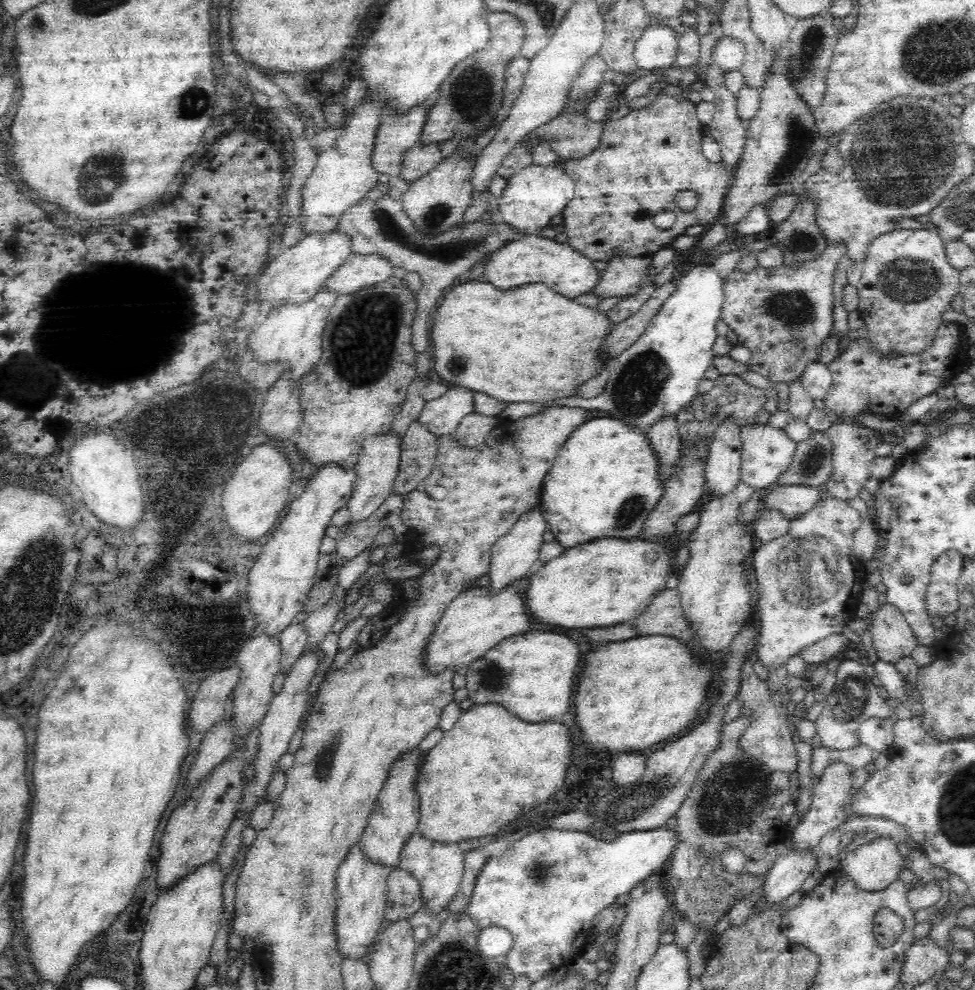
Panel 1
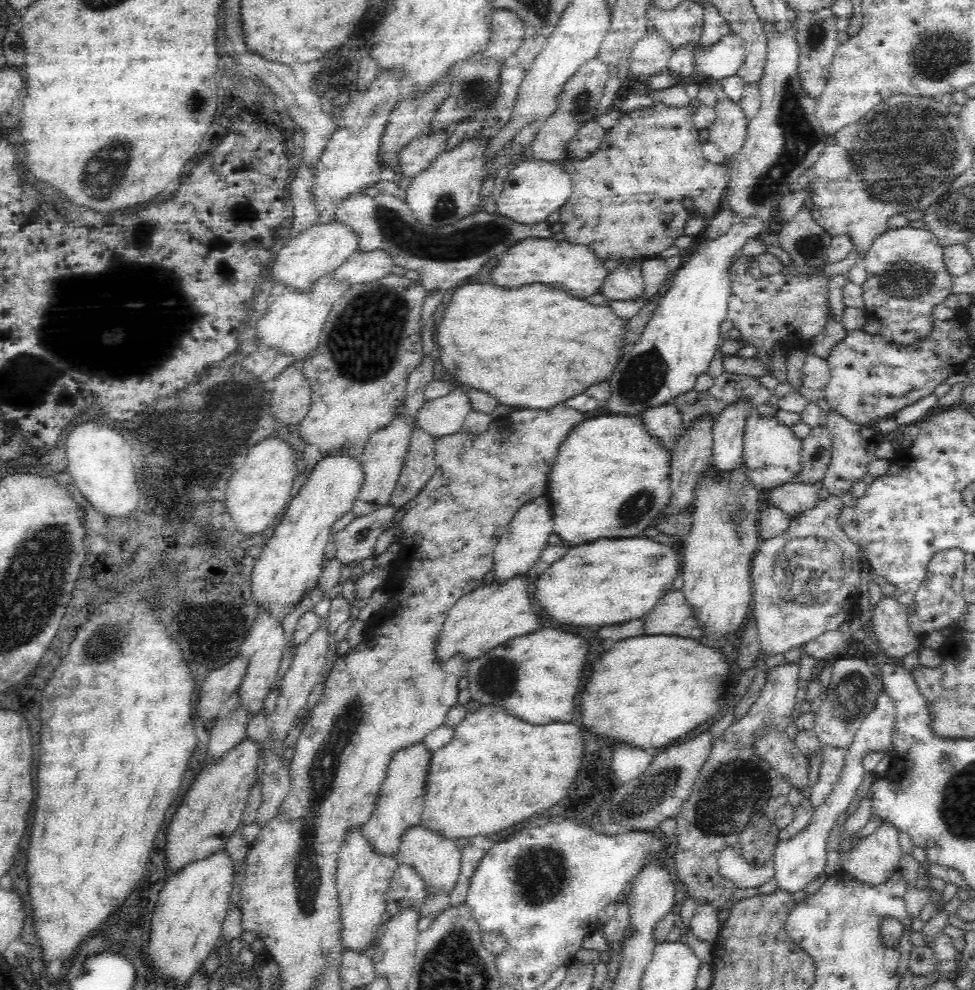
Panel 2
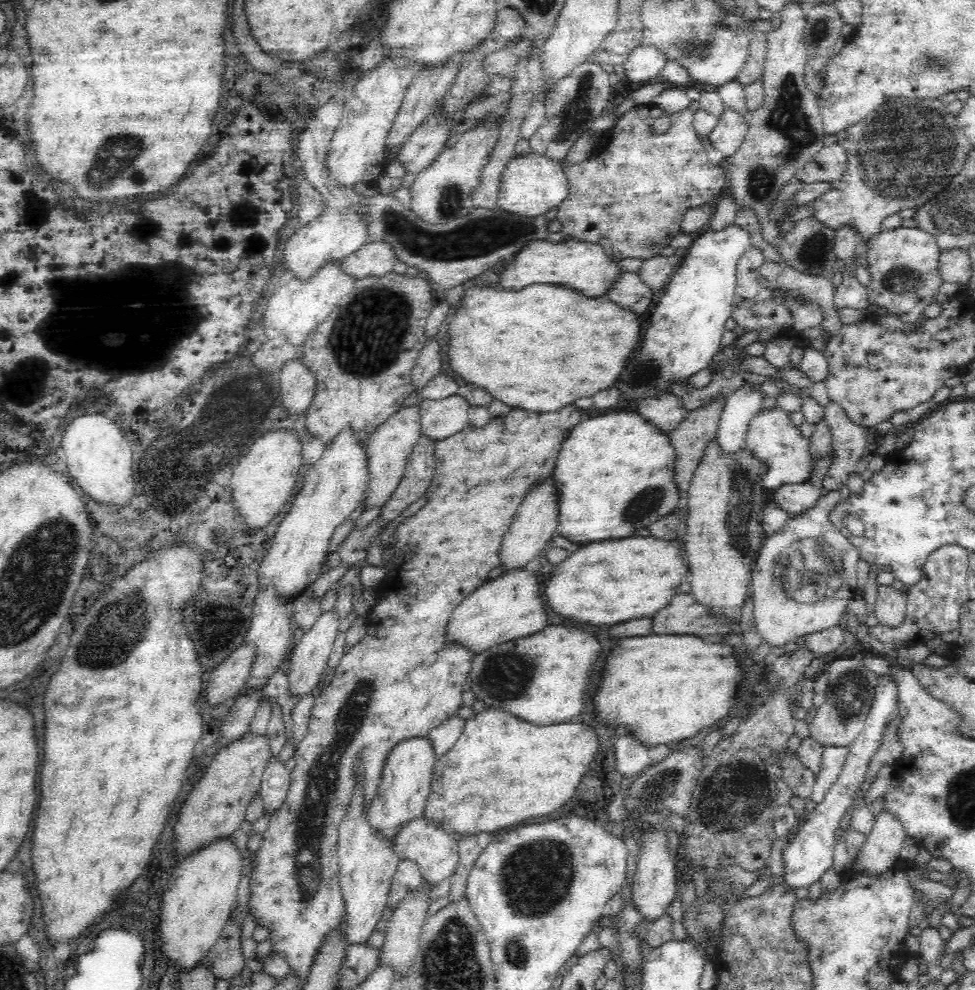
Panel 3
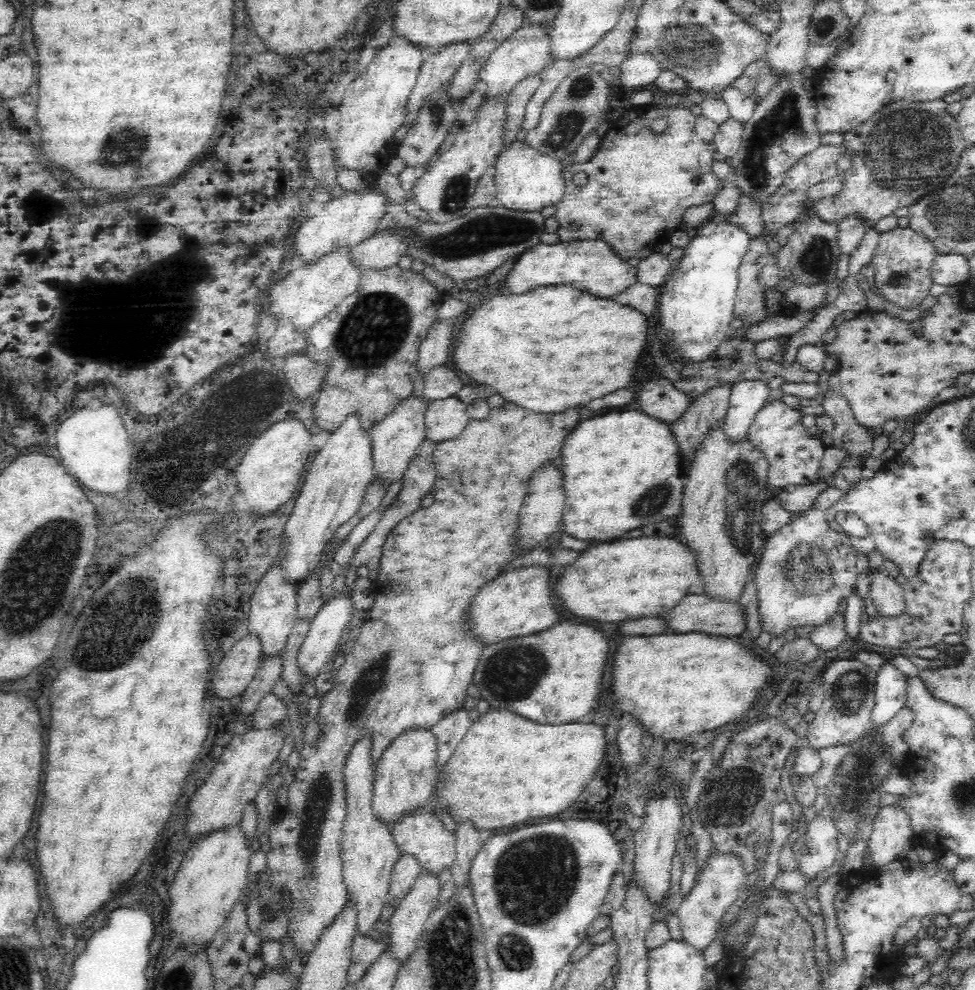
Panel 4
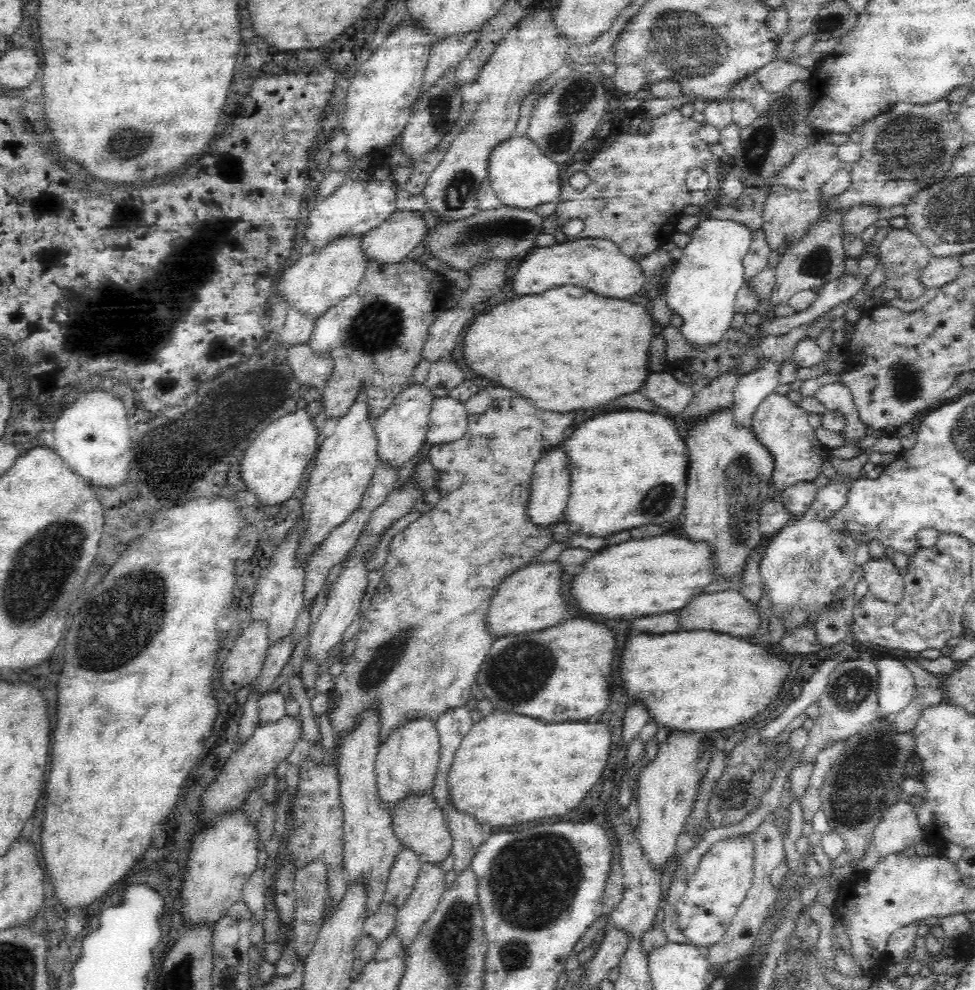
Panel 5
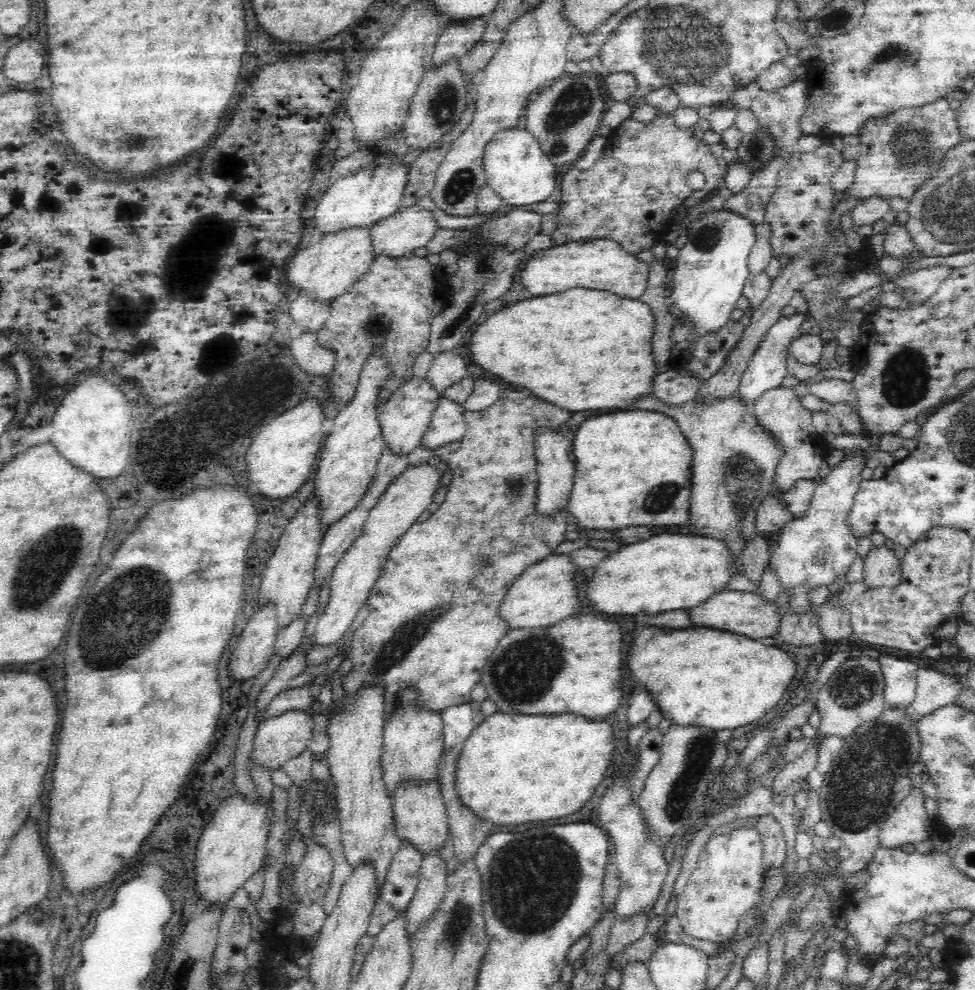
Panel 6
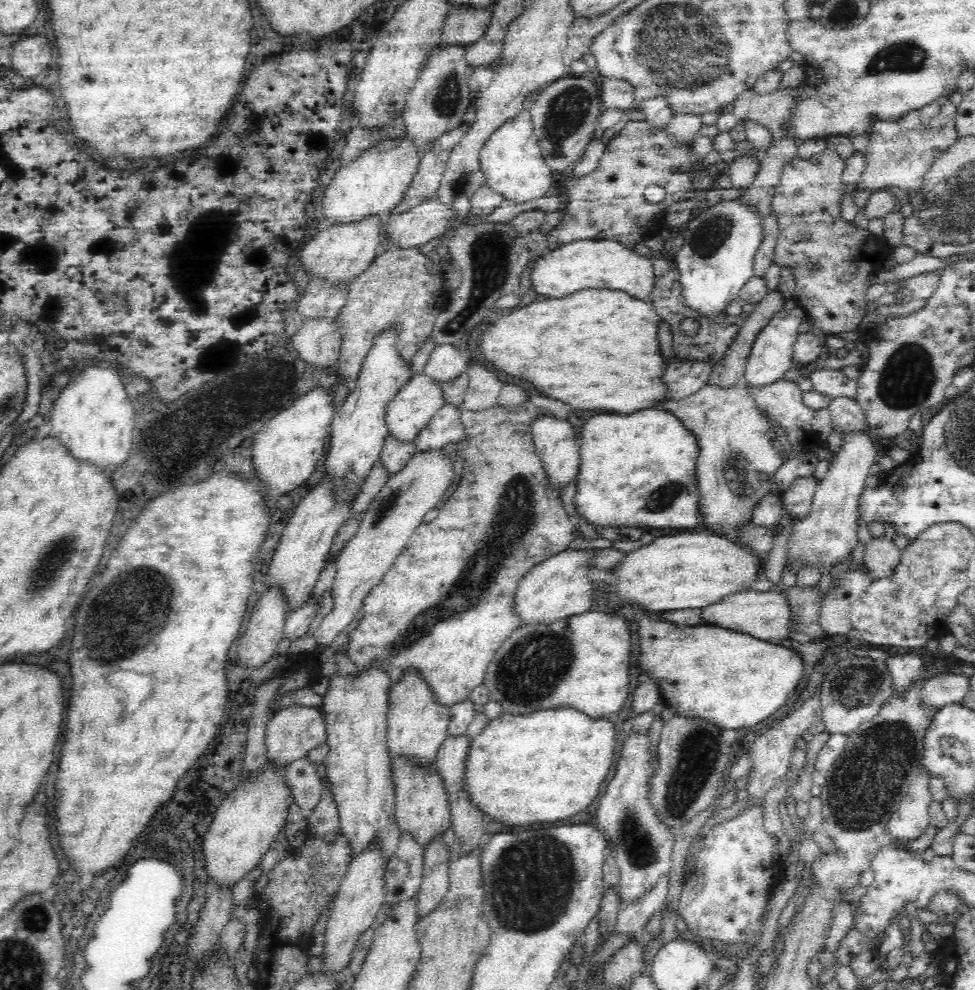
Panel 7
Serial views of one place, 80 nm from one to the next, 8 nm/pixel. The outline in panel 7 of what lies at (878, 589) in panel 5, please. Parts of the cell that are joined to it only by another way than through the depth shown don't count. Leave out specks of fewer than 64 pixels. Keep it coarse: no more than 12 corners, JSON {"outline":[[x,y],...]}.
{"outline":[[872,538],[863,566],[873,582],[896,574],[901,551],[892,539]]}

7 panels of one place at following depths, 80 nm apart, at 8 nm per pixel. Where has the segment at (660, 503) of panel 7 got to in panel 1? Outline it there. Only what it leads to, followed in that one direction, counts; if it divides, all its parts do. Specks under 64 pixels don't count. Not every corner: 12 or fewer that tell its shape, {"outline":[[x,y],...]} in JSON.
{"outline":[[619,420],[586,421],[539,508],[565,549],[632,538],[656,506],[654,452]]}

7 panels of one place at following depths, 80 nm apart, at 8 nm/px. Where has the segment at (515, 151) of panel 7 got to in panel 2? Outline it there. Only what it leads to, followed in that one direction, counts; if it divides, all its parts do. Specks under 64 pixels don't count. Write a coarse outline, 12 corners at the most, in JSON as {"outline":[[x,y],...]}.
{"outline":[[534,159],[500,179],[496,213],[536,226],[568,202],[562,163]]}

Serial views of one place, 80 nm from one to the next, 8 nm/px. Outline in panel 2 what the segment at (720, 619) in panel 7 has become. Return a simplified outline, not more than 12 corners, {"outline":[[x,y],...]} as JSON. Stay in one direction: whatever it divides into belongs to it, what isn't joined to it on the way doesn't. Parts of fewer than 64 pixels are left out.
{"outline":[[681,590],[642,618],[644,634],[699,639],[703,632]]}

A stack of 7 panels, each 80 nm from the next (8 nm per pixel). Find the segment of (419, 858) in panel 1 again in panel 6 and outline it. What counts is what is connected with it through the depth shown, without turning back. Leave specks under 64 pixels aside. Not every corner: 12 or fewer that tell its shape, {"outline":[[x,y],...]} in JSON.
{"outline":[[404,782],[397,835],[420,854],[449,847],[440,783]]}

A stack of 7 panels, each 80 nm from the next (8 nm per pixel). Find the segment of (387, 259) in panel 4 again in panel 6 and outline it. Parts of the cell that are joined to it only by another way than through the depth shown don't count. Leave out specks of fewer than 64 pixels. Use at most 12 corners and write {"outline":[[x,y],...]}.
{"outline":[[428,203],[370,228],[373,255],[400,258],[427,246],[438,225]]}

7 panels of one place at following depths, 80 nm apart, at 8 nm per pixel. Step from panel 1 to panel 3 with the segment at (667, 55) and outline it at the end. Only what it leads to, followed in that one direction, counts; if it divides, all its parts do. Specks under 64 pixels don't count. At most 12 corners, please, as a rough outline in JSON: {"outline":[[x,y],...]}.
{"outline":[[641,44],[623,64],[628,81],[650,82],[667,63],[654,44]]}

